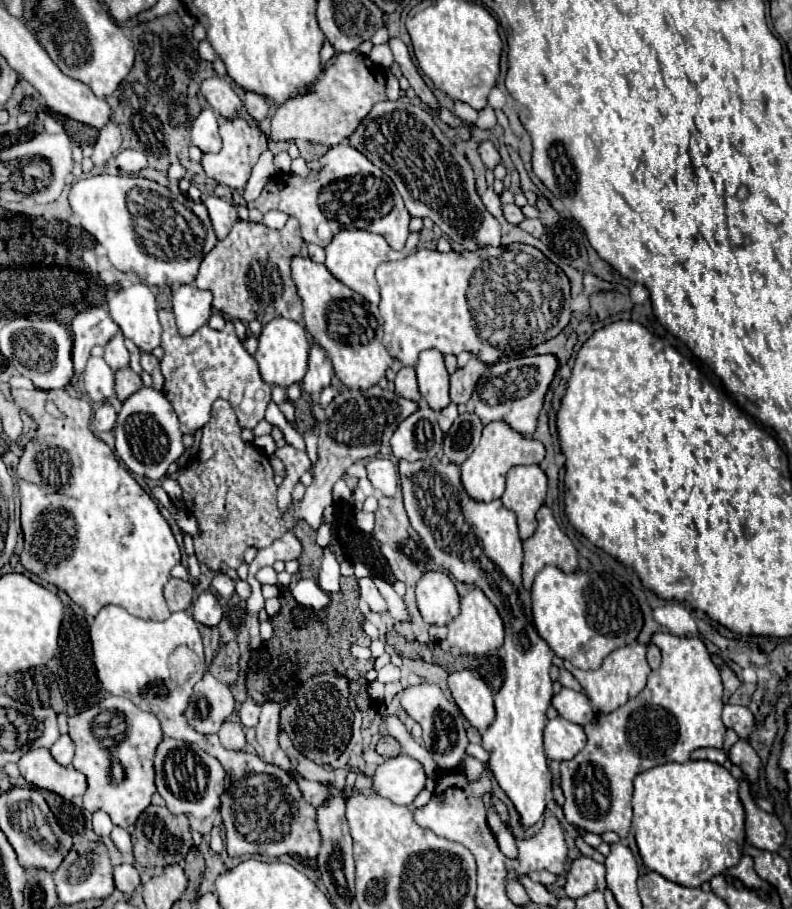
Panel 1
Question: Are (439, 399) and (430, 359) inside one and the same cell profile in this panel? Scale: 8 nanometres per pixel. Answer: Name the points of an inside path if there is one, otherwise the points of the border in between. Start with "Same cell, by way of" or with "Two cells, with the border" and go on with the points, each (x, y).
Same cell, by way of (429, 379)

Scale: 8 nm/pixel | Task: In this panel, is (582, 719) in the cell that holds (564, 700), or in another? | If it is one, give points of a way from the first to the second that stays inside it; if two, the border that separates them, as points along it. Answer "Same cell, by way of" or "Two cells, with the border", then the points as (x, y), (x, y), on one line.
Same cell, by way of (576, 709)

